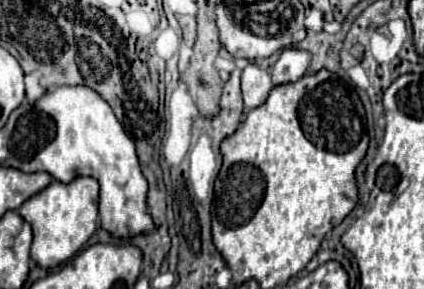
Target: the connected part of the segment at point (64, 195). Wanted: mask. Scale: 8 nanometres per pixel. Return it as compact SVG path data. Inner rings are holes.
M76 178L70 184L52 180L52 184L40 194L26 200L18 214L30 222L34 230L32 242L32 260L40 268L56 268L68 258L72 258L96 232L98 228L98 192L100 184L94 178Z

